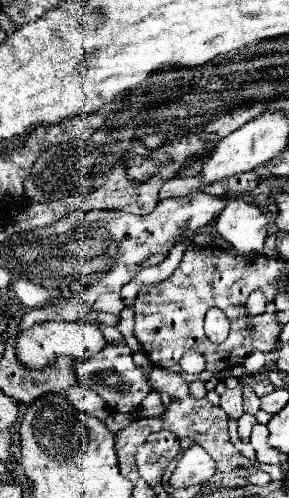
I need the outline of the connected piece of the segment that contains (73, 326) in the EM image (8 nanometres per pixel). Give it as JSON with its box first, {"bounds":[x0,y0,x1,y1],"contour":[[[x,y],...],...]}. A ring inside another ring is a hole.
{"bounds":[16,320,106,368],"contour":[[[76,320],[76,322],[42,322],[32,326],[30,330],[24,330],[16,338],[16,350],[18,350],[18,360],[28,366],[28,368],[44,368],[46,364],[54,362],[56,356],[64,354],[76,360],[92,358],[106,346],[106,340],[102,336],[102,330],[98,328],[96,322],[92,320]]]}

